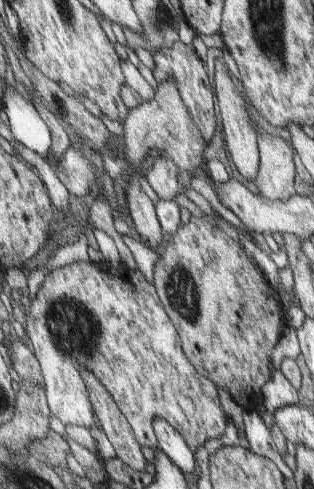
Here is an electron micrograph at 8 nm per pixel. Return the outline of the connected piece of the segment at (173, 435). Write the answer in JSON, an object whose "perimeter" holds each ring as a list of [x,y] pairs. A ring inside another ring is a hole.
{"perimeter":[[[160,417],[153,419],[151,427],[154,428],[154,436],[157,440],[156,448],[164,452],[170,462],[178,466],[182,472],[192,472],[196,455],[190,450],[180,432]]]}

